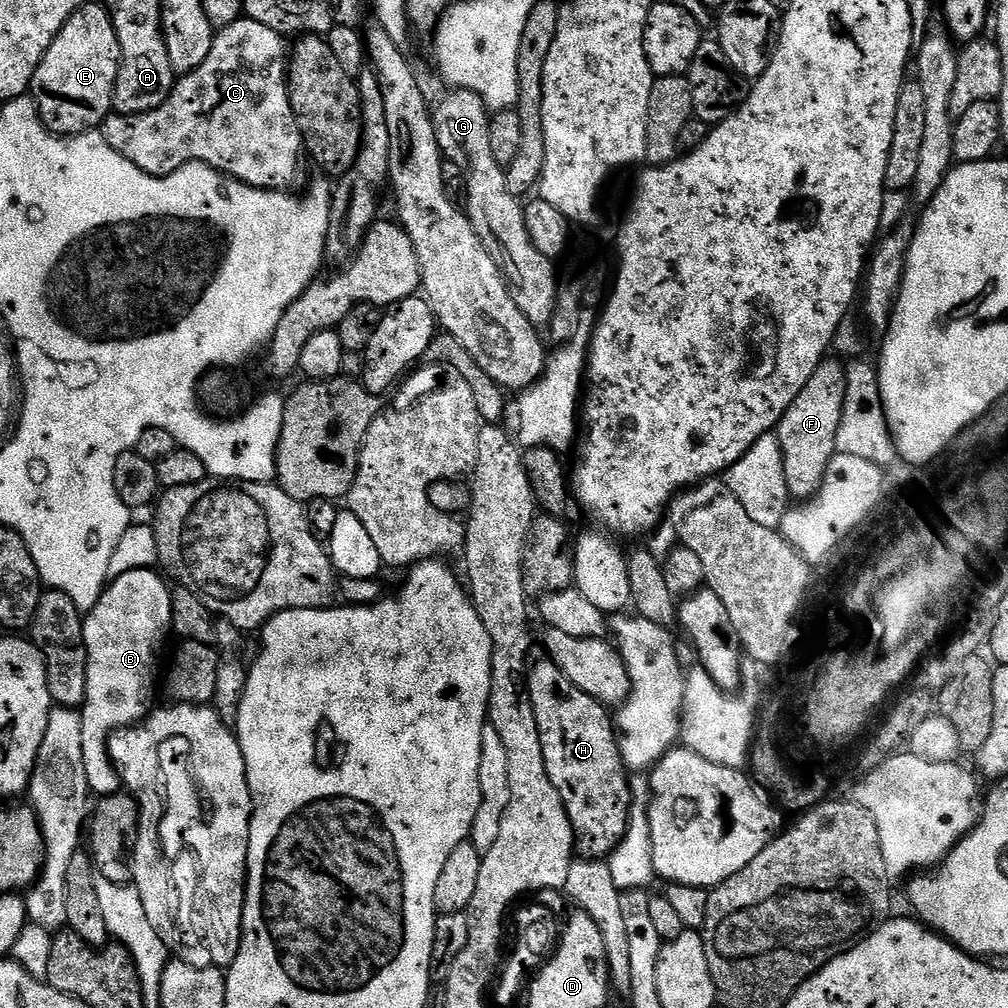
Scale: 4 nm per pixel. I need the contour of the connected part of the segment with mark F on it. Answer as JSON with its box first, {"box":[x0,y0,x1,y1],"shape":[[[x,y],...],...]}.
{"box":[774,358,847,501],"shape":[[[832,358],[824,359],[810,374],[810,382],[802,386],[802,394],[794,398],[786,414],[774,431],[780,439],[784,459],[784,473],[789,497],[793,501],[808,501],[823,484],[827,464],[837,453],[835,435],[842,419],[843,403],[846,399],[847,374],[845,365]]]}

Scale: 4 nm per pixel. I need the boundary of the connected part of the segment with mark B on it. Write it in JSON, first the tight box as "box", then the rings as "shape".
{"box":[79,568,172,798],"shape":[[[151,568],[130,570],[130,574],[117,576],[105,587],[96,605],[84,616],[88,669],[86,698],[79,709],[82,718],[82,762],[86,762],[86,782],[89,789],[100,798],[112,796],[122,788],[118,770],[108,757],[108,739],[120,728],[131,728],[133,724],[139,724],[153,707],[152,695],[156,692],[156,667],[160,664],[160,651],[164,648],[164,639],[172,632],[172,594],[169,585],[164,585],[163,579],[165,577],[159,571]]]}

